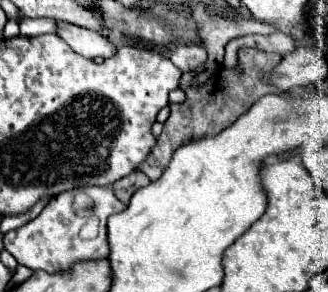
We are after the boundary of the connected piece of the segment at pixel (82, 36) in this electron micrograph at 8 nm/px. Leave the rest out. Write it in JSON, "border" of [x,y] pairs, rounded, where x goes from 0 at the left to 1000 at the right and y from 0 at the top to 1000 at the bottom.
{"border":[[[177,79],[177,120],[250,195],[262,202],[287,202],[287,195],[311,195],[329,202],[341,195],[360,161],[317,120],[299,120],[287,106],[268,106],[256,92],[238,86],[213,86],[213,79]]]}

